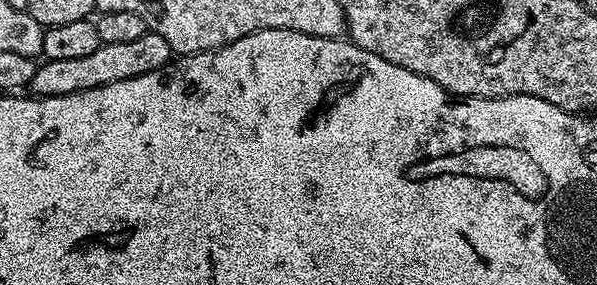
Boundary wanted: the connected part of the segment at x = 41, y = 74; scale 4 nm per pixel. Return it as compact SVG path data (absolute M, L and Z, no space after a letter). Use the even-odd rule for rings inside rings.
M147 31L138 40L126 44L102 43L93 53L86 57L75 57L72 60L44 60L37 68L30 83L30 90L39 97L65 96L67 93L83 89L97 88L110 84L111 81L127 80L128 77L142 76L165 67L173 57L170 45L160 35ZM34 90L34 91L33 91Z

